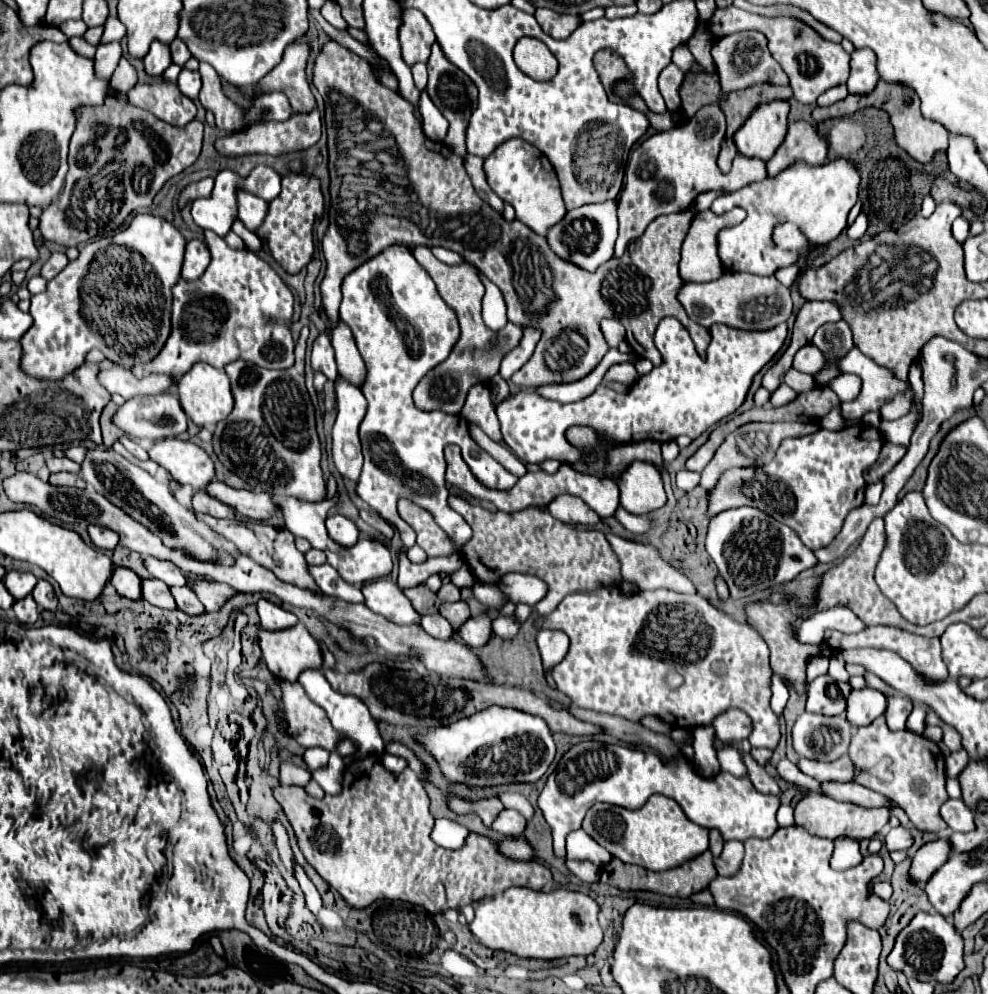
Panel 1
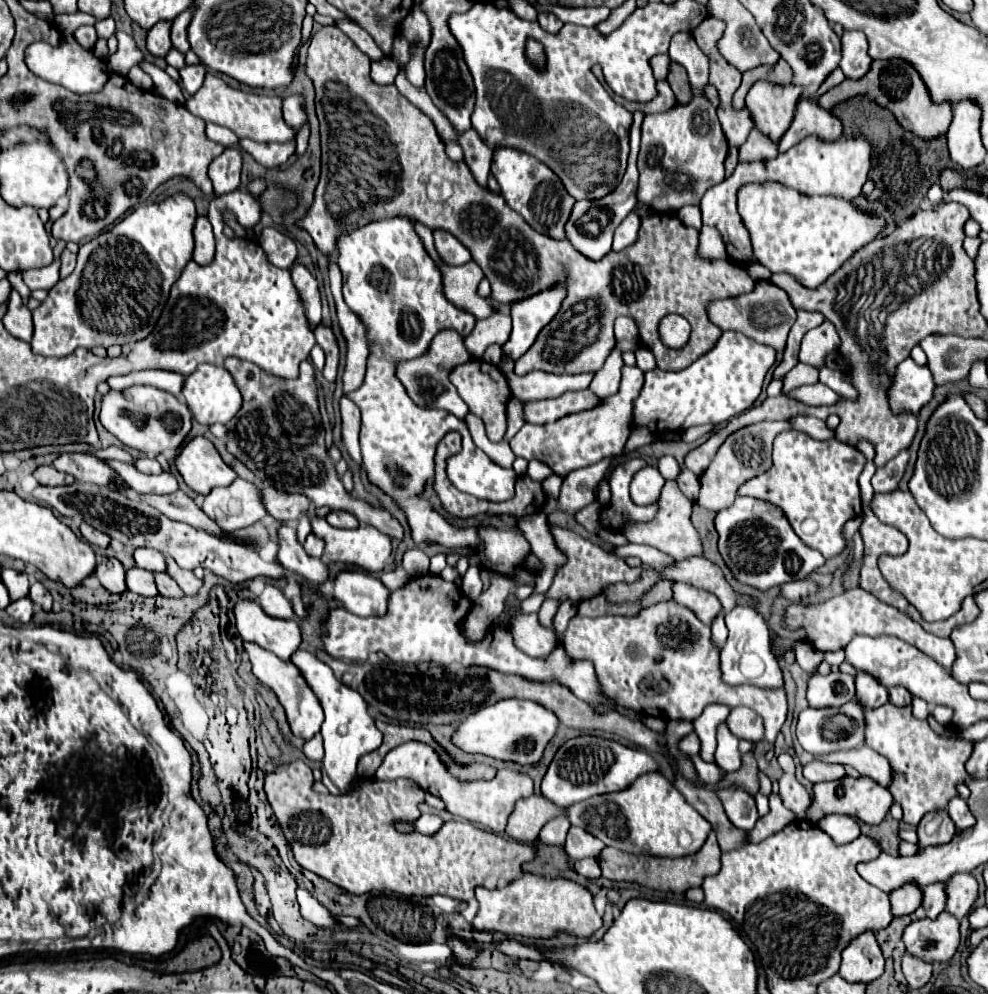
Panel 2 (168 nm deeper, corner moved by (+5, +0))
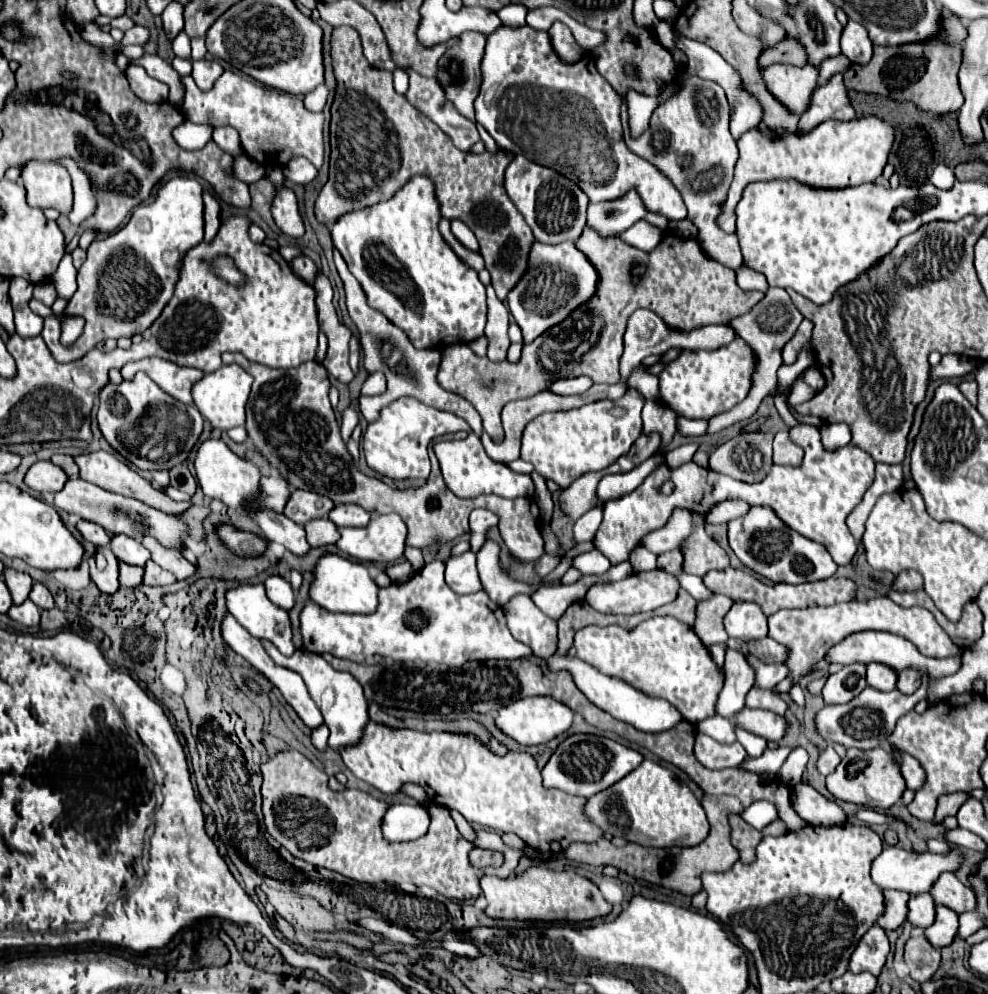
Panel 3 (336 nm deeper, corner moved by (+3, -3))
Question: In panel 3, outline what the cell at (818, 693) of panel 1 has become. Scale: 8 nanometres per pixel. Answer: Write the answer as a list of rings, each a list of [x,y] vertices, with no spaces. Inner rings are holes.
[[[855,662],[855,664],[843,666],[841,672],[831,674],[823,686],[825,704],[841,704],[859,696],[867,686],[865,670],[867,670],[865,664]]]

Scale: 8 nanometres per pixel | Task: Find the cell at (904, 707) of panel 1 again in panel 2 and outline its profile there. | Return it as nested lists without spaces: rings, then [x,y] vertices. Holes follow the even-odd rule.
[[[891,687],[889,689],[889,701],[895,705],[895,707],[909,707],[911,705],[911,695],[909,691],[905,691],[905,687]]]

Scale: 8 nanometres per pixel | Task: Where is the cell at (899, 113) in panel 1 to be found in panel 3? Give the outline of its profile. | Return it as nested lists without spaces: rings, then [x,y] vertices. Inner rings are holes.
[[[941,12],[941,22],[939,22],[941,30],[923,42],[913,42],[913,44],[901,44],[901,46],[873,46],[873,58],[869,60],[869,64],[859,66],[859,64],[851,64],[843,76],[845,76],[845,86],[849,90],[857,90],[857,92],[873,92],[873,94],[883,94],[889,98],[895,98],[897,102],[903,100],[911,100],[917,102],[917,106],[921,110],[931,110],[933,114],[947,114],[951,110],[959,110],[963,106],[963,94],[959,90],[959,82],[957,82],[957,72],[963,60],[963,42],[967,38],[967,26],[953,14],[949,12]]]

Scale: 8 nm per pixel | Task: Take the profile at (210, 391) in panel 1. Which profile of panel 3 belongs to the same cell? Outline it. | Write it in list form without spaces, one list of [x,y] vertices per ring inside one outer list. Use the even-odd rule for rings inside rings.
[[[237,364],[221,366],[217,372],[205,374],[193,386],[195,406],[211,422],[213,428],[229,430],[229,428],[235,428],[235,426],[243,426],[245,424],[245,404],[249,400],[251,382],[253,382],[253,376],[249,372],[245,372],[241,366],[237,366]]]

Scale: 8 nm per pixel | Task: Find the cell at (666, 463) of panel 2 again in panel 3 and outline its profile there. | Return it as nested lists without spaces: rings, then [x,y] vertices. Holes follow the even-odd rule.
[[[651,456],[647,458],[643,464],[639,464],[635,470],[627,472],[627,474],[613,474],[613,476],[605,476],[599,486],[597,486],[597,498],[607,502],[611,498],[619,498],[619,496],[625,496],[627,492],[635,490],[635,486],[639,486],[647,474],[659,466],[659,462],[663,462],[661,456]]]

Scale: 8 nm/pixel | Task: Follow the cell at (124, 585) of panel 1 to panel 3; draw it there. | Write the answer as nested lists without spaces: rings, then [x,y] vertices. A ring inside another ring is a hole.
[[[97,548],[95,556],[89,558],[91,578],[97,588],[105,594],[115,594],[119,588],[119,560],[109,548]]]

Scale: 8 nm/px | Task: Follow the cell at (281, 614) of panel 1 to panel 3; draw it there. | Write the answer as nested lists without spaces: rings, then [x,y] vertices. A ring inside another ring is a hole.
[[[279,574],[267,576],[265,590],[267,590],[267,596],[271,598],[271,602],[275,602],[277,606],[283,606],[285,610],[293,608],[295,598],[293,598],[293,588],[291,588],[291,584],[289,584],[287,578],[283,578]]]

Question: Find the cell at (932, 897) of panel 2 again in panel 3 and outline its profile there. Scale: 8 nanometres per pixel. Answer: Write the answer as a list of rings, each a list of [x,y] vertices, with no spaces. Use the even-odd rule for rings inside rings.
[[[929,894],[911,896],[907,908],[907,922],[911,922],[913,926],[925,930],[927,926],[931,926],[931,922],[935,922],[935,902]]]

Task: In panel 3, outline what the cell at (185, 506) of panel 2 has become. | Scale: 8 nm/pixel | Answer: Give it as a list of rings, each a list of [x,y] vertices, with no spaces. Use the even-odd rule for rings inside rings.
[[[85,452],[85,454],[79,454],[75,456],[75,462],[79,464],[79,470],[81,470],[81,476],[97,486],[101,486],[103,490],[109,490],[109,492],[117,492],[117,494],[123,494],[123,496],[131,496],[131,498],[139,498],[141,502],[147,502],[149,506],[155,506],[163,512],[169,512],[169,514],[181,514],[189,508],[189,502],[175,502],[171,500],[169,496],[165,496],[163,492],[155,490],[147,480],[143,480],[133,468],[129,468],[125,462],[117,460],[113,454],[109,452]]]

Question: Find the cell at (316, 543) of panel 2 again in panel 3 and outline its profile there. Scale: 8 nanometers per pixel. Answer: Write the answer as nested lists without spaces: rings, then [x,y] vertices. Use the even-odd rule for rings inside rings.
[[[315,518],[305,524],[309,546],[327,546],[339,540],[339,528],[329,518]]]

